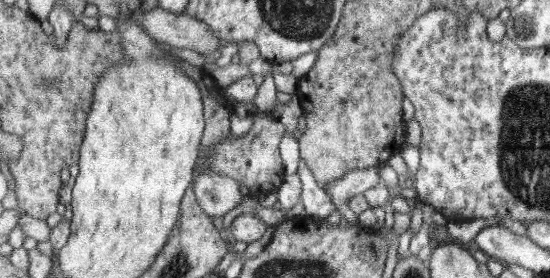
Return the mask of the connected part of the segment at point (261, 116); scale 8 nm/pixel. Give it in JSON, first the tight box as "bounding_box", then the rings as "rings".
{"bounding_box":[195,111,287,195],"rings":[[[256,111],[250,118],[254,121],[252,127],[241,136],[230,134],[224,142],[200,149],[199,161],[196,162],[195,175],[198,175],[204,167],[218,171],[220,174],[235,178],[237,182],[246,186],[251,194],[262,195],[276,192],[284,183],[284,165],[280,157],[280,141],[287,133],[284,126],[274,115],[268,112]]]}

